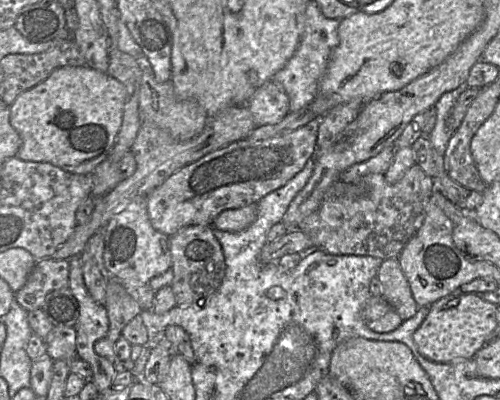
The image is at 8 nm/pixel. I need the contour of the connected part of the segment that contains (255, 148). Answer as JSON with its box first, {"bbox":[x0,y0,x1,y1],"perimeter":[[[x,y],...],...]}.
{"bbox":[147,123,317,236],"perimeter":[[[317,123],[265,140],[249,138],[230,143],[171,175],[147,196],[153,228],[166,236],[192,225],[212,225],[224,211],[256,204],[281,188],[315,156]]]}

